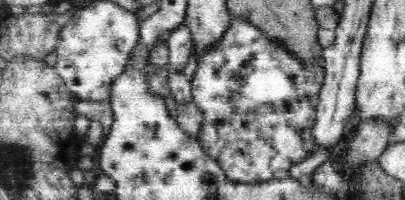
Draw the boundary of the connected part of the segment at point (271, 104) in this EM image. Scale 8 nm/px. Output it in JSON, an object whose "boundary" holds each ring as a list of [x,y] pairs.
{"boundary":[[[232,17],[225,37],[198,61],[191,79],[192,101],[197,104],[203,123],[198,135],[201,147],[221,166],[229,180],[238,184],[263,184],[289,176],[291,166],[316,150],[313,125],[319,89],[324,82],[323,58],[312,68],[305,67],[293,52],[281,47],[247,20]]]}

